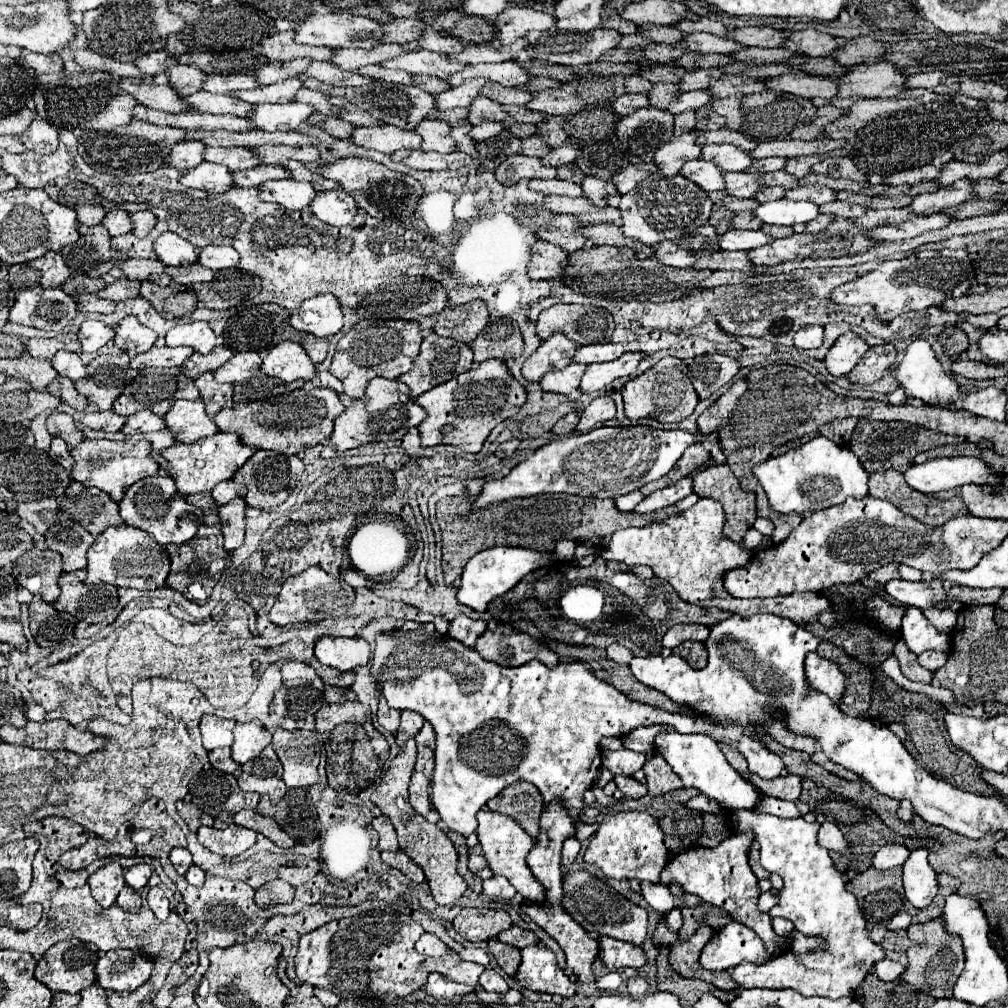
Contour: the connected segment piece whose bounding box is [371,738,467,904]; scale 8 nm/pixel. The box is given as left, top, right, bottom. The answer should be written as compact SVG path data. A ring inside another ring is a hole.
M407 740L407 744L401 748L401 752L397 754L397 758L393 758L389 770L383 774L379 786L375 788L371 800L375 806L381 808L381 812L385 816L391 818L395 832L399 836L399 848L417 864L423 868L427 884L431 888L431 894L435 898L437 904L453 904L459 896L465 894L467 884L465 880L457 874L457 850L453 848L451 840L445 836L445 832L441 832L435 824L427 822L421 814L417 814L413 810L413 806L409 804L409 780L413 774L413 766L415 766L415 756L417 756L417 748L415 748L415 740Z

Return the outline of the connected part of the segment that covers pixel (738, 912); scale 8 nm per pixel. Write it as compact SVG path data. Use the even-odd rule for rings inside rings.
M743 832L743 834L733 834L733 836L725 838L715 848L691 848L689 852L675 856L663 868L661 882L663 884L679 884L685 892L697 894L705 902L723 908L725 912L731 914L733 920L743 922L745 926L753 928L759 934L759 938L763 940L763 944L769 952L769 958L777 958L785 952L785 942L781 936L775 934L771 916L757 908L757 896L761 894L761 890L757 886L755 874L751 872L751 868L747 864L747 852L749 852L751 840L753 840L751 832L747 832L747 834Z

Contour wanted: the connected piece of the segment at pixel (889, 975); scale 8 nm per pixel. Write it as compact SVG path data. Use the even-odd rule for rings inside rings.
M885 958L885 960L881 960L881 962L875 964L875 972L877 972L877 976L879 976L883 982L889 982L889 980L899 978L899 976L903 974L903 970L905 970L905 968L903 968L899 962L893 962L893 960L889 960L889 958Z

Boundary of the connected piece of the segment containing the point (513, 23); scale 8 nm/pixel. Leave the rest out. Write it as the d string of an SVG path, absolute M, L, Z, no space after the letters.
M511 6L507 12L495 18L495 26L499 30L497 38L501 44L511 44L531 30L553 30L555 24L555 16L527 6Z

